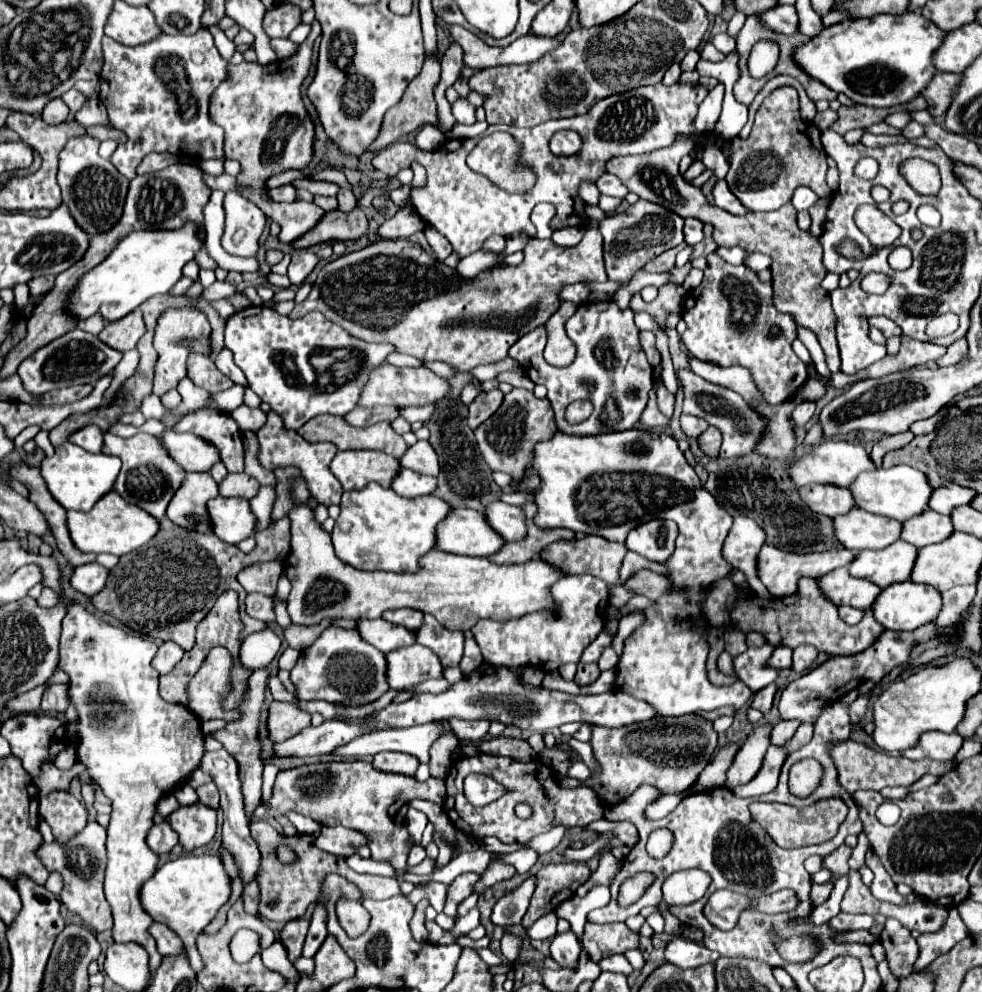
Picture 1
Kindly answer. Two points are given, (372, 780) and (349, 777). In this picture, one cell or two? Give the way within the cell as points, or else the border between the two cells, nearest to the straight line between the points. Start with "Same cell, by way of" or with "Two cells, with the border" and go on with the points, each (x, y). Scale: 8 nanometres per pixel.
Same cell, by way of (361, 782)

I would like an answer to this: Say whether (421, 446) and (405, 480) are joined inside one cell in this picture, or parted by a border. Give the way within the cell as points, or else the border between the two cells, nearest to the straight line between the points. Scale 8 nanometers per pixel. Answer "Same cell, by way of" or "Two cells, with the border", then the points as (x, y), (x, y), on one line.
Two cells, with the border (401, 468), (411, 469), (416, 473), (421, 473), (422, 475), (429, 475), (437, 478)

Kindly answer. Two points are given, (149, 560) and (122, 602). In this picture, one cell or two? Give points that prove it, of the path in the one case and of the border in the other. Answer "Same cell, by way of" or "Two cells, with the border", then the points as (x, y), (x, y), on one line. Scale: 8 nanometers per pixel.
Same cell, by way of (138, 583)

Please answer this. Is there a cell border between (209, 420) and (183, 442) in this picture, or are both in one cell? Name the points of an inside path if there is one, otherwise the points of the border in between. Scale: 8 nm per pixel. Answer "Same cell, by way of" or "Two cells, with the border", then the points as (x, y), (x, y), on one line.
Two cells, with the border (174, 430), (177, 432), (193, 433), (196, 437), (208, 441), (209, 444), (216, 447), (219, 460)

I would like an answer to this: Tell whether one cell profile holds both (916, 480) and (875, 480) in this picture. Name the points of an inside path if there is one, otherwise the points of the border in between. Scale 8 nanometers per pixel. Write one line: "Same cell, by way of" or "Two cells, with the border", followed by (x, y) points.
Same cell, by way of (896, 476)

